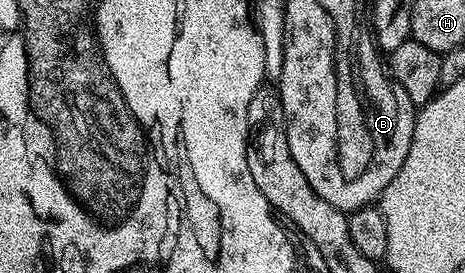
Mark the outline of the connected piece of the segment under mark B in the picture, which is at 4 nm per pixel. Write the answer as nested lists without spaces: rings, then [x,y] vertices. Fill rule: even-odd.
[[[355,62],[351,68],[340,64],[339,70],[345,70],[345,76],[351,76],[351,88],[343,88],[345,110],[349,110],[349,126],[339,126],[339,136],[335,140],[335,82],[329,82],[333,74],[307,74],[303,76],[307,82],[295,86],[295,74],[280,74],[279,91],[281,105],[285,115],[285,137],[291,150],[291,158],[295,158],[295,166],[303,170],[303,178],[311,182],[311,190],[319,194],[319,198],[327,198],[331,206],[335,206],[346,214],[376,205],[381,199],[383,190],[399,174],[399,166],[407,158],[411,150],[411,138],[415,130],[417,112],[411,98],[407,98],[407,90],[396,82],[391,82],[385,68],[379,68],[376,63],[365,64],[367,70],[359,70]]]

